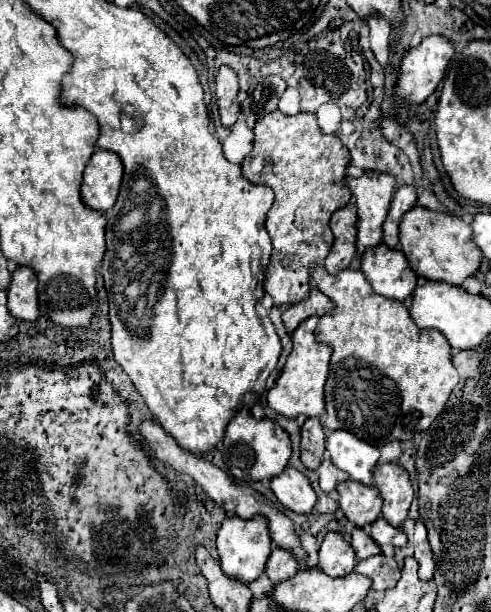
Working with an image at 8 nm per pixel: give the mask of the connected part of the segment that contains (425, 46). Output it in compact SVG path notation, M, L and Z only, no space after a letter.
M428 36L424 38L416 48L410 48L404 58L400 60L400 72L398 80L394 84L394 96L396 102L408 102L408 104L422 104L438 86L438 82L444 78L446 66L454 54L454 46L444 36Z

